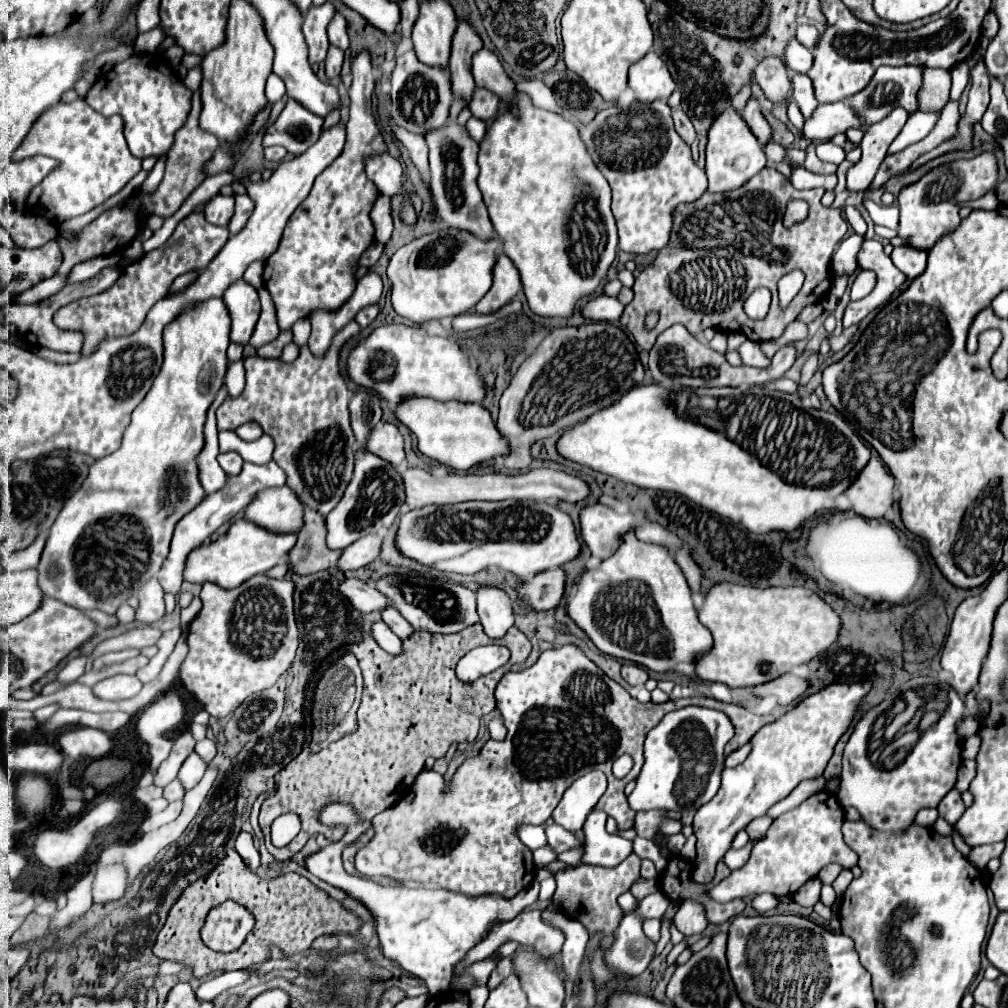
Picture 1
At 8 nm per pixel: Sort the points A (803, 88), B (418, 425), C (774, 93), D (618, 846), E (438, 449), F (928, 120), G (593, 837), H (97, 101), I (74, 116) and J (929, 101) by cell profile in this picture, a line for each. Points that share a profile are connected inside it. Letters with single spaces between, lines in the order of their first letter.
A
B E
C
D G
F
H
I
J

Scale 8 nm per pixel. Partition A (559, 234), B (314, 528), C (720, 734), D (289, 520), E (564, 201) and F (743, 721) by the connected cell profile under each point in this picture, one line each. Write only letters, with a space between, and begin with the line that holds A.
A E
B
C
D
F

